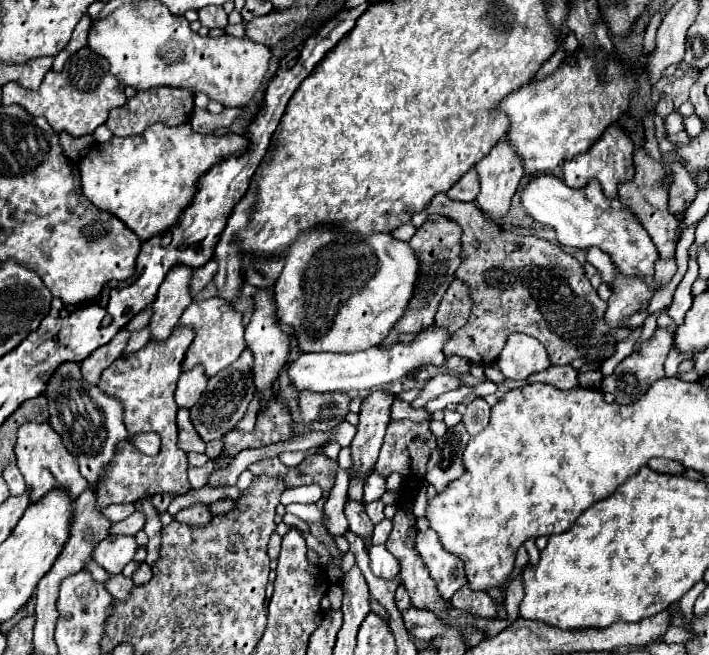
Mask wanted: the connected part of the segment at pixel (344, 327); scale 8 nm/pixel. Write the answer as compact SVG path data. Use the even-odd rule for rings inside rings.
M314 227L304 231L296 243L286 251L286 265L276 281L274 299L276 315L282 323L294 329L298 349L302 353L330 351L330 353L356 353L380 345L390 327L404 315L404 307L412 297L416 283L416 259L412 259L412 247L394 239L388 233L376 233L362 237L348 231Z

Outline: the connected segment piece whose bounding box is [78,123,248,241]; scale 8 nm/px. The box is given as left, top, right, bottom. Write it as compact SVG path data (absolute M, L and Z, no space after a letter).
M154 123L140 135L112 137L108 143L90 149L78 161L80 189L94 207L112 213L142 241L148 241L176 223L176 217L192 203L196 181L212 165L228 155L240 155L246 147L244 135L226 133L224 137L216 137L212 133L194 133L190 123L180 127Z

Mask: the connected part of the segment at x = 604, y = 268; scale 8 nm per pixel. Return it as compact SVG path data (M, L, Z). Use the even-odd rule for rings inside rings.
M592 247L587 251L587 262L600 271L603 282L611 285L614 280L614 264L608 254L598 247Z

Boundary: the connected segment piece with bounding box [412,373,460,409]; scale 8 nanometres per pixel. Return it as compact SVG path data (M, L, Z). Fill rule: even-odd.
M438 373L438 375L434 375L432 379L426 381L426 385L424 385L422 391L420 391L420 395L412 401L412 407L420 409L420 407L424 407L428 401L436 399L438 395L442 395L442 393L446 393L446 391L456 389L458 385L460 385L460 381L458 381L454 375L450 375L450 373Z

